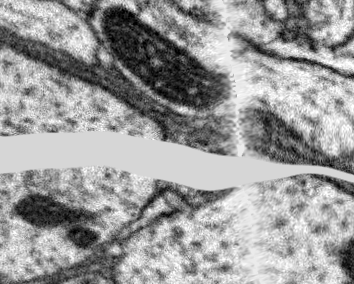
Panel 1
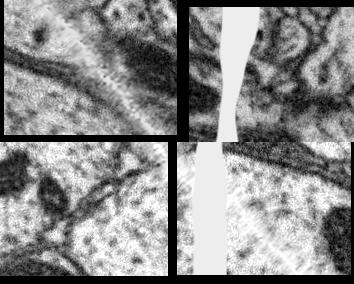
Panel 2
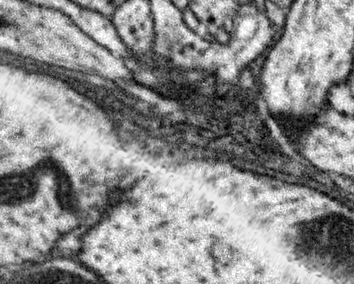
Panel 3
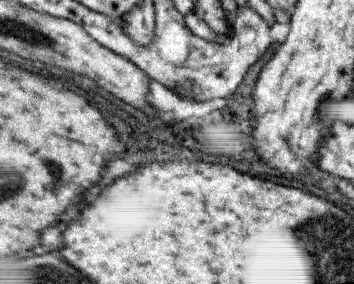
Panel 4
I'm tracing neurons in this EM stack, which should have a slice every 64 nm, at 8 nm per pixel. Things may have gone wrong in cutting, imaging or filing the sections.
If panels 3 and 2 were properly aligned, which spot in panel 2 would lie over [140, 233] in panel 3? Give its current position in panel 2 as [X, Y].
[110, 224]

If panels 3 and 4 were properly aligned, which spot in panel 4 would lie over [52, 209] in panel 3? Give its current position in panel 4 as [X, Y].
[46, 206]

